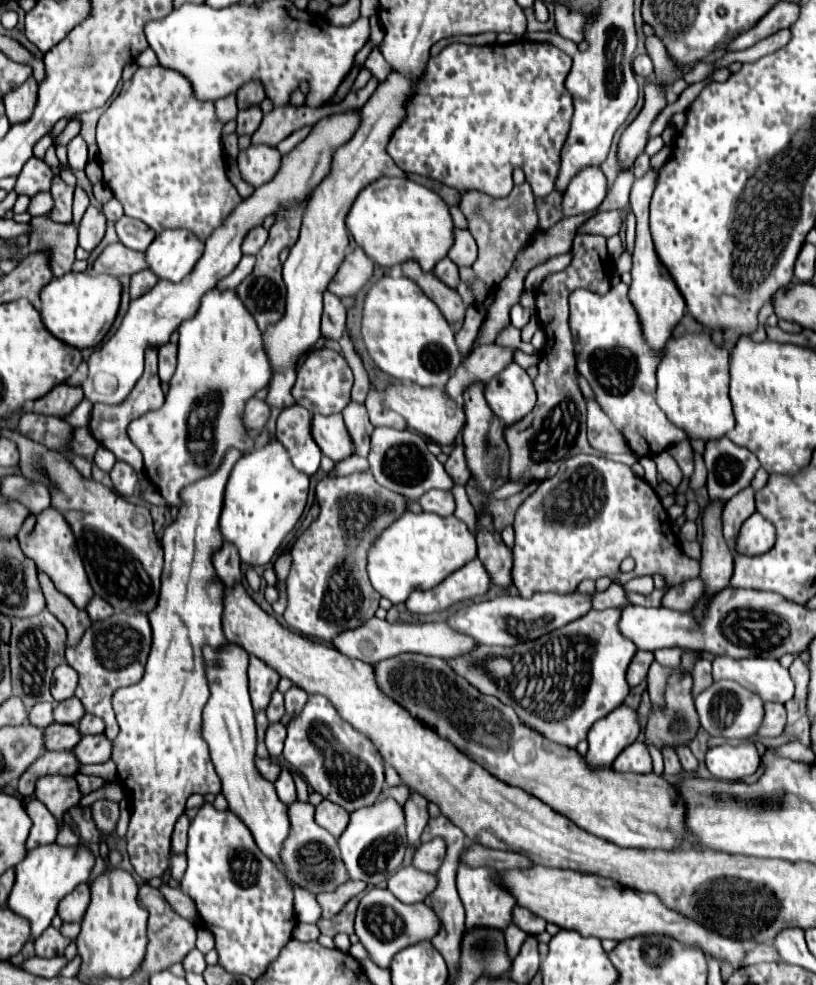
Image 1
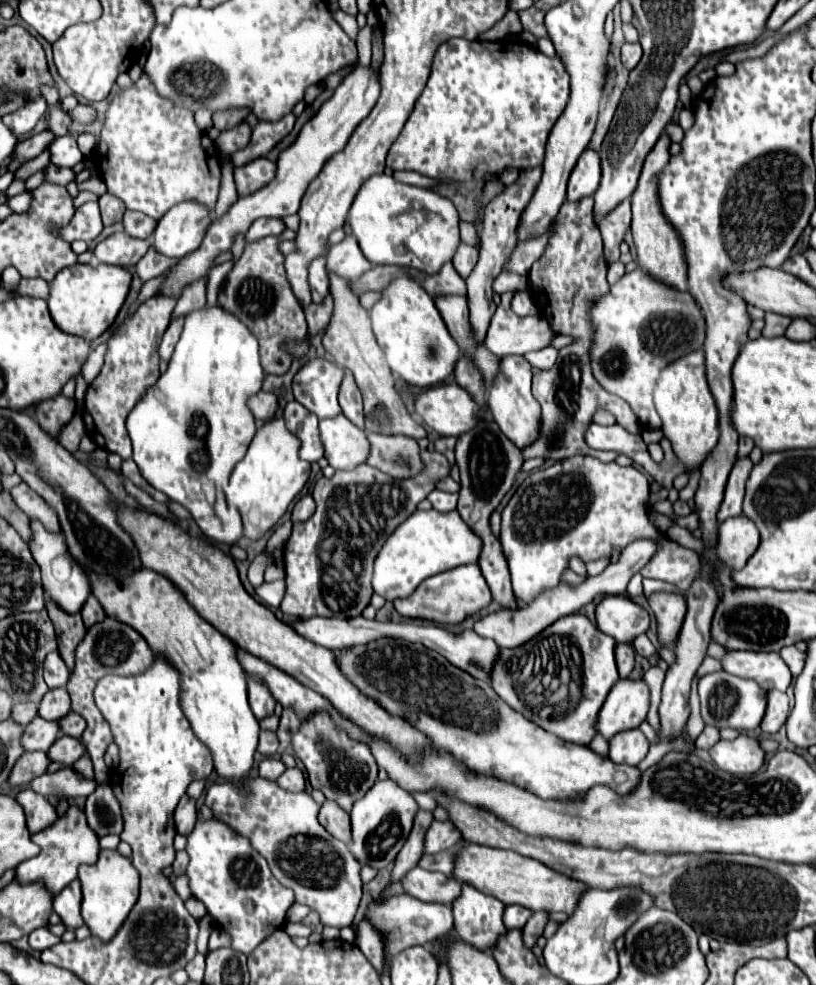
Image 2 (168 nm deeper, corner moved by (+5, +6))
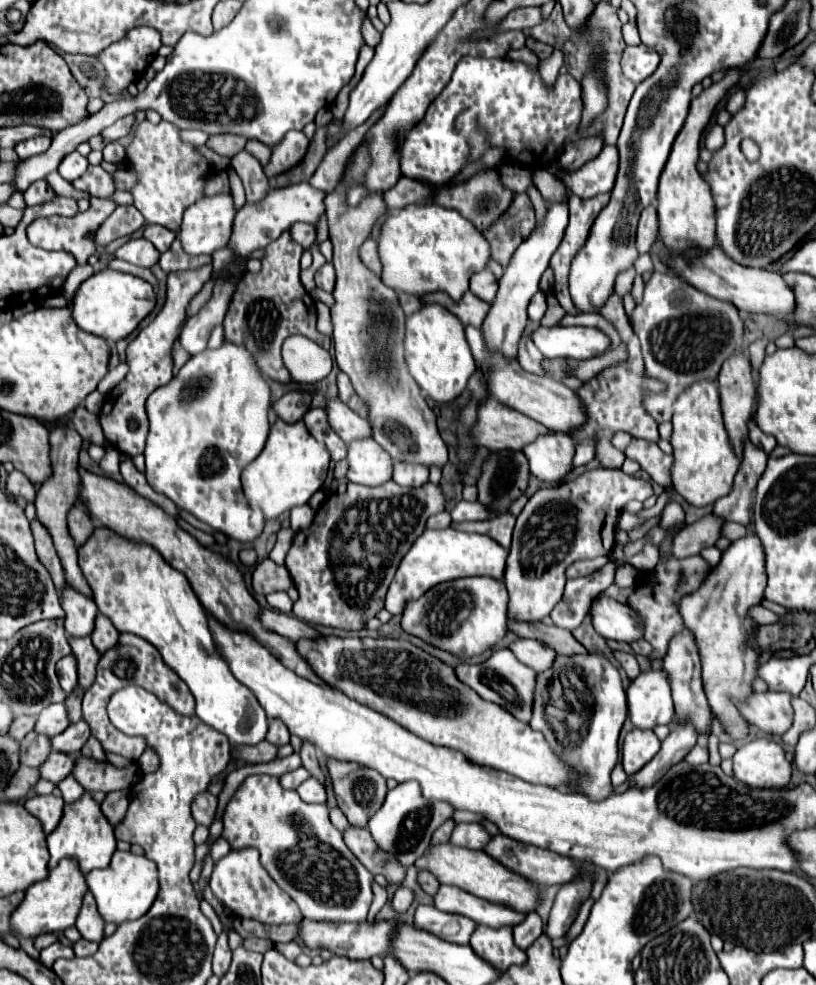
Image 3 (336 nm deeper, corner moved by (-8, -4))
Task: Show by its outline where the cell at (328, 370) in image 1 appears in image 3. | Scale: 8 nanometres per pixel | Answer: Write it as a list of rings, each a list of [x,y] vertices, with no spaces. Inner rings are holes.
[[[338,397],[328,399],[326,401],[326,415],[328,415],[328,423],[334,429],[334,433],[338,433],[338,437],[346,443],[354,441],[354,439],[364,439],[372,435],[370,423],[368,419],[362,419],[360,415],[356,415],[348,405],[344,405]]]

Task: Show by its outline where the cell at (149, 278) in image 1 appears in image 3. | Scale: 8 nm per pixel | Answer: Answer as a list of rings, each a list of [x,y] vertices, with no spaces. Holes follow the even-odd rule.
[[[178,239],[172,243],[172,247],[166,253],[160,255],[160,261],[158,261],[158,265],[164,273],[188,271],[188,269],[196,269],[196,267],[202,267],[202,265],[208,265],[208,263],[212,263],[210,255],[200,255],[200,257],[190,259],[190,255],[186,255],[182,251],[182,245],[180,245]]]

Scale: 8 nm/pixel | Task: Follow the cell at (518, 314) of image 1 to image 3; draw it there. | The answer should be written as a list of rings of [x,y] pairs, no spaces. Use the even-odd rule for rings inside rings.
[[[538,291],[532,297],[530,305],[528,305],[528,321],[530,321],[530,325],[540,325],[544,313],[546,313],[546,297],[544,297],[542,291]]]

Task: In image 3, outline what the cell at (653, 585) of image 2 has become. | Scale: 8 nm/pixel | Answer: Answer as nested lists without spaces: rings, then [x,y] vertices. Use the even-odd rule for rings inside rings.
[[[756,533],[736,539],[722,553],[720,563],[710,571],[708,581],[698,591],[684,595],[678,603],[684,625],[694,633],[700,649],[702,679],[710,709],[734,739],[744,739],[748,735],[748,725],[730,699],[748,697],[752,693],[750,683],[756,677],[758,653],[746,645],[756,623],[746,615],[746,611],[762,601],[766,587],[764,557],[764,545]]]

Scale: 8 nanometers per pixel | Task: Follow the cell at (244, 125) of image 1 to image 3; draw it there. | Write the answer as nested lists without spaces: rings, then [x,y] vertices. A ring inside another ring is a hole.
[[[246,149],[236,153],[236,157],[232,157],[232,167],[244,183],[246,201],[260,201],[266,197],[270,185],[262,171],[260,161],[252,153],[248,153]]]

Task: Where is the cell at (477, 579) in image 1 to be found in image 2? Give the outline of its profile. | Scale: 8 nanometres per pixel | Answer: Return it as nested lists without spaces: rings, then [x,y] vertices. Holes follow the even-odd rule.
[[[461,565],[451,571],[443,571],[439,575],[433,575],[425,579],[409,597],[405,599],[395,599],[395,611],[401,617],[411,617],[411,619],[427,619],[435,621],[441,625],[459,625],[467,617],[479,613],[491,603],[491,593],[487,587],[487,581],[483,579],[479,565]]]

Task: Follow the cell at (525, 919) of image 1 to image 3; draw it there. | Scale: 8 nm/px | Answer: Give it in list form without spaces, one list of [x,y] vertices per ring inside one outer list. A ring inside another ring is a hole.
[[[534,911],[528,913],[522,923],[514,925],[514,943],[520,945],[520,949],[528,949],[540,935],[542,935],[542,919]]]

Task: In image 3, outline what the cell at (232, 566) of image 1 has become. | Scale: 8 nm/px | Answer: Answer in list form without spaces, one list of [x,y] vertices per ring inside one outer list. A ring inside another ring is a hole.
[[[224,341],[218,349],[206,349],[190,357],[190,361],[168,385],[156,389],[146,401],[150,431],[144,457],[150,487],[158,493],[164,493],[178,507],[190,511],[196,519],[204,521],[216,531],[222,531],[230,539],[252,543],[256,537],[260,537],[264,515],[246,505],[240,473],[264,449],[270,431],[270,395],[270,385],[266,383],[264,375],[260,375],[254,357],[248,355],[244,345],[230,345],[230,341]]]

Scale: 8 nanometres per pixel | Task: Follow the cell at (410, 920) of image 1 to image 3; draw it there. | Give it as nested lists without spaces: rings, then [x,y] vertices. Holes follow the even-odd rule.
[[[418,905],[414,915],[414,927],[428,931],[448,943],[468,945],[472,931],[476,929],[476,923],[462,915],[438,911],[432,905]]]

